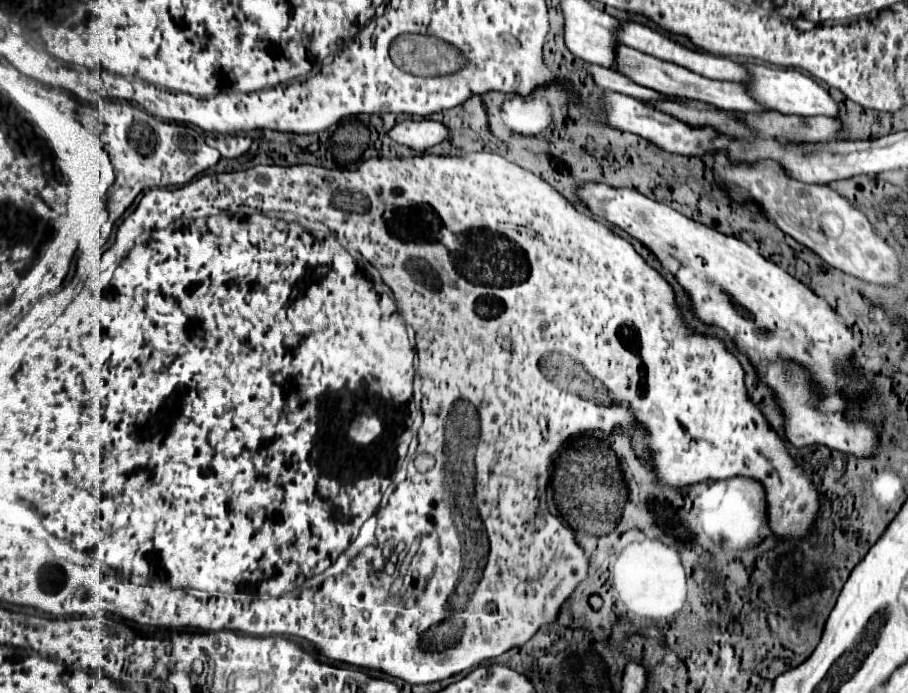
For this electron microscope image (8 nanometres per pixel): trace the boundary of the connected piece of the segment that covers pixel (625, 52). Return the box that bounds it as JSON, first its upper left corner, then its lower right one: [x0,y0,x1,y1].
[617,46,765,112]

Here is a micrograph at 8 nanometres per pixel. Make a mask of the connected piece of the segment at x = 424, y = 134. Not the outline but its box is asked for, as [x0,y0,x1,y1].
[389,120,449,152]

